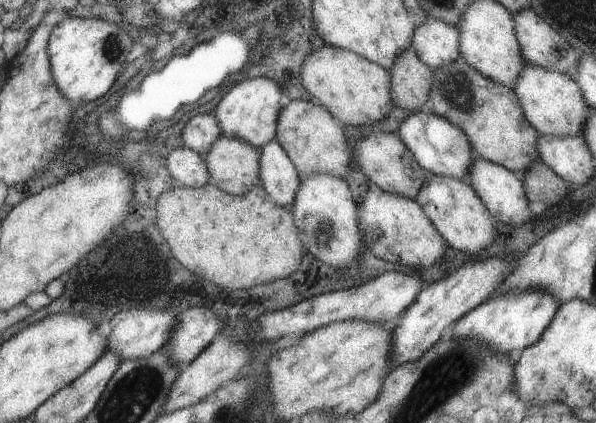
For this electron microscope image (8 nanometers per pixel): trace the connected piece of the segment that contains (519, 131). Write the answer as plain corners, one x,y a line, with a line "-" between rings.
461,55
451,64
434,69
433,72
426,110
460,128
477,157
520,174
538,160
536,142
539,133
523,116
518,98
511,89
481,76

